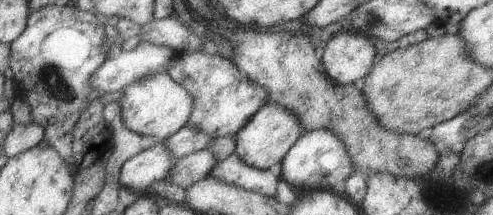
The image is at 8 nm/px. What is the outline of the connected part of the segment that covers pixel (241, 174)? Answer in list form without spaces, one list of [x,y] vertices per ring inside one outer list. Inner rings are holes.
[[[236,153],[217,161],[215,168],[209,172],[209,176],[271,198],[277,196],[277,187],[280,182],[276,169],[258,170],[245,164]]]

